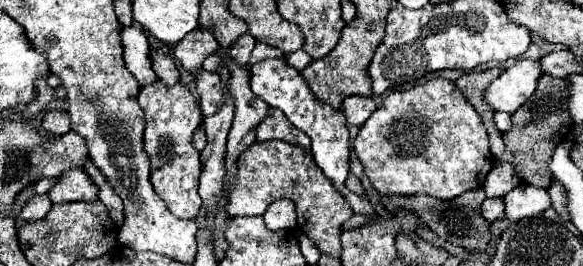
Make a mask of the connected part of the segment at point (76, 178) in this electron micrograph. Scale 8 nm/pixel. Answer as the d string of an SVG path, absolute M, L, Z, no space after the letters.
M84 170L64 172L60 182L48 192L52 202L68 204L68 202L96 202L98 200L98 186Z

